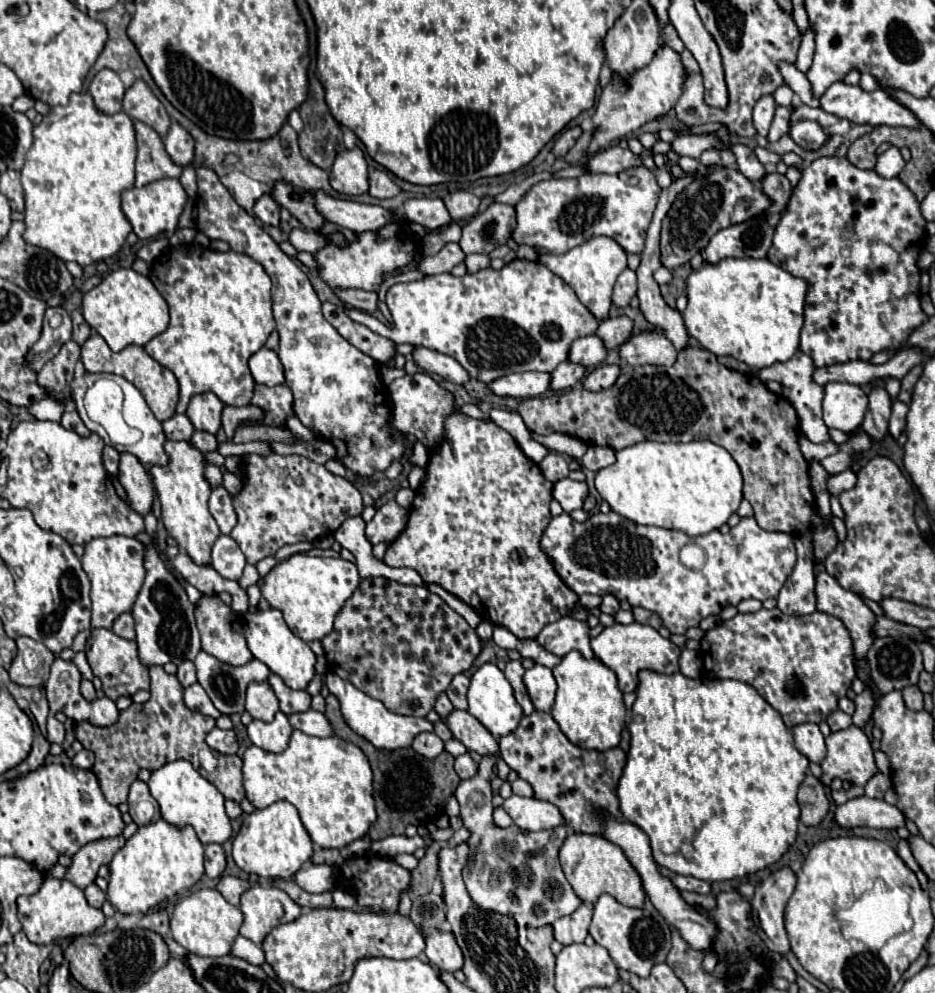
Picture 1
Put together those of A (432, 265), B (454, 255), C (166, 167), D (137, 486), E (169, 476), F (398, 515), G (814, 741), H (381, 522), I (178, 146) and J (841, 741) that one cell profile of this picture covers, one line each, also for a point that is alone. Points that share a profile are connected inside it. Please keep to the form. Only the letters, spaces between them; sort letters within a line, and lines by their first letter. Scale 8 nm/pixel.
A B
C
D
E
F H
G
I
J

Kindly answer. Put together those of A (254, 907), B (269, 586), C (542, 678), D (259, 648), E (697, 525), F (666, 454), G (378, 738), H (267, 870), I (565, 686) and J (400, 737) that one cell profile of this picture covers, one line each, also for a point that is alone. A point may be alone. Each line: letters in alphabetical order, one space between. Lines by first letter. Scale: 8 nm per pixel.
A
B
C
D
E F
G J
H
I

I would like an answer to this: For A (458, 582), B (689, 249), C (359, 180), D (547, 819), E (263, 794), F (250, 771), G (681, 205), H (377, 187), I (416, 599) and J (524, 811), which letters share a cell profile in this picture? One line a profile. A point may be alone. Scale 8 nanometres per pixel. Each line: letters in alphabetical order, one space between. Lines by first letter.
A
B G
C
D J
E F
H
I

